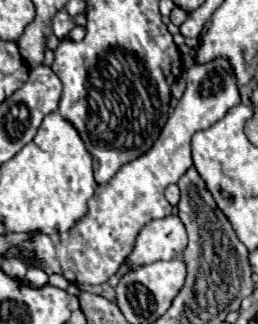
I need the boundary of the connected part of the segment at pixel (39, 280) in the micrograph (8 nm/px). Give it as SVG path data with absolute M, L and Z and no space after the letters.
M31 267L31 269L27 271L27 275L25 275L25 281L36 288L46 285L48 283L48 279L48 275L45 275L45 273L43 273L43 271L39 271L39 269L35 269L35 267Z

